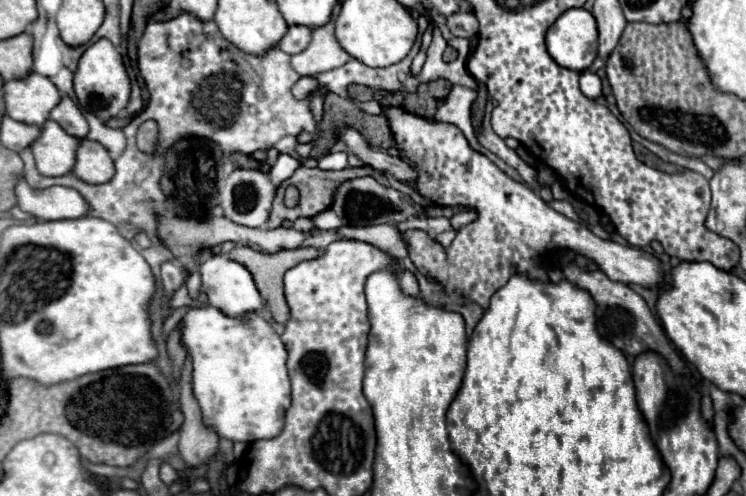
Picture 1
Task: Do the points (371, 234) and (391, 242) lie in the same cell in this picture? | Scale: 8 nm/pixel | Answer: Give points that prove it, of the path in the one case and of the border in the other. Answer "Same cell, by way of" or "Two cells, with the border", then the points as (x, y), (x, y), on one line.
Same cell, by way of (381, 237)

